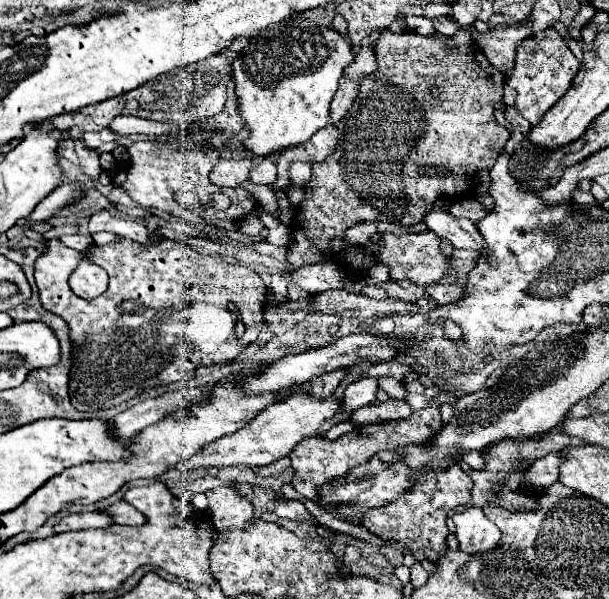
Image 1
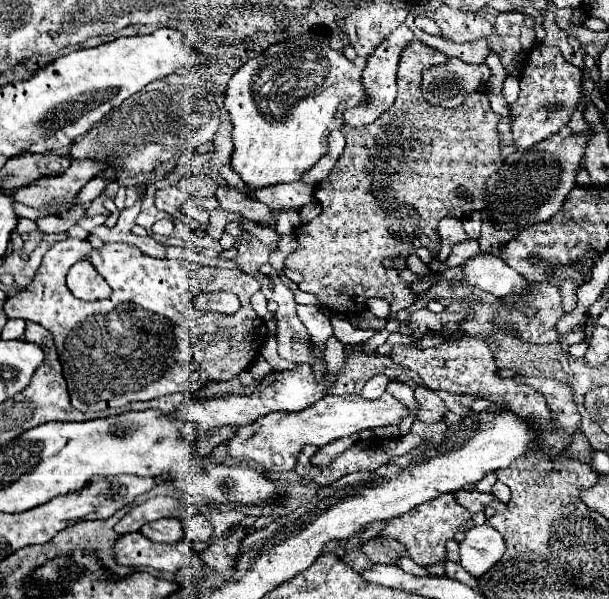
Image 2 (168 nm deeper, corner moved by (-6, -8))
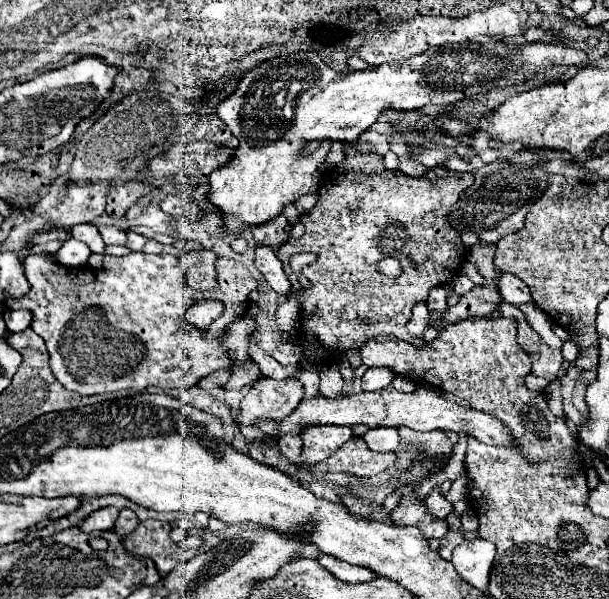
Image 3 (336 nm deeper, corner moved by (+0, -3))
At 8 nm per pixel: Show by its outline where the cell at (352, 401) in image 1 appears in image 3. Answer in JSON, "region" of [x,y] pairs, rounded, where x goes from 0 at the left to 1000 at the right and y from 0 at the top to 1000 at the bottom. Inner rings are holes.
{"region":[[[621,613],[621,616],[604,616],[594,629],[594,653],[617,653],[624,646],[634,646],[644,639],[644,623],[640,616]]]}

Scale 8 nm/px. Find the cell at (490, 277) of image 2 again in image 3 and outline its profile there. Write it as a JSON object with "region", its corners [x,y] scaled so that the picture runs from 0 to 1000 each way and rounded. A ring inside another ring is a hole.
{"region":[[[821,456],[814,462],[814,479],[818,479],[818,486],[831,506],[857,509],[857,506],[874,503],[867,476],[860,476],[860,469],[844,462],[841,456]]]}

